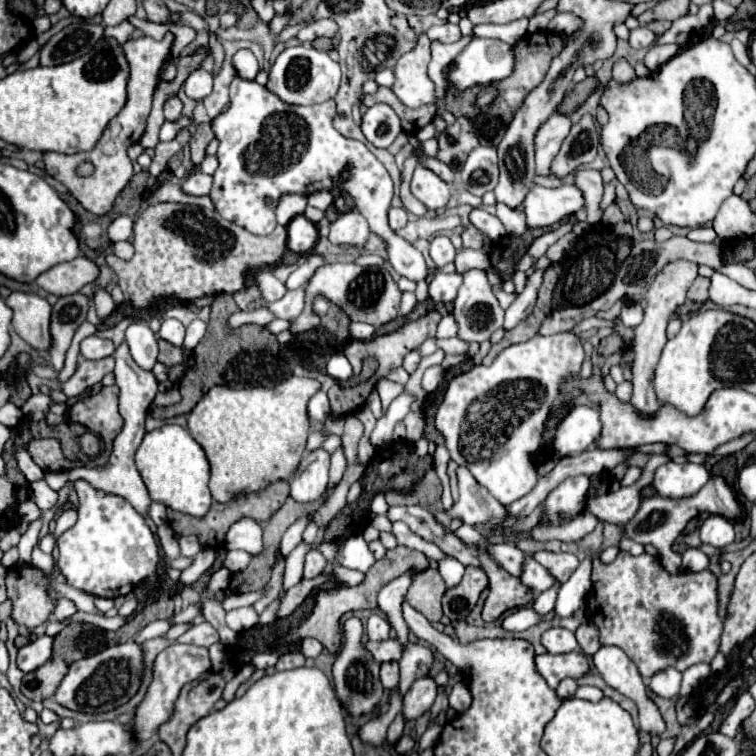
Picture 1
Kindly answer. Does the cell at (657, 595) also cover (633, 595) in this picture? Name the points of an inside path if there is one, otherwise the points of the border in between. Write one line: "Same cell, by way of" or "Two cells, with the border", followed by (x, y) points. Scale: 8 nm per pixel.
Same cell, by way of (644, 594)

